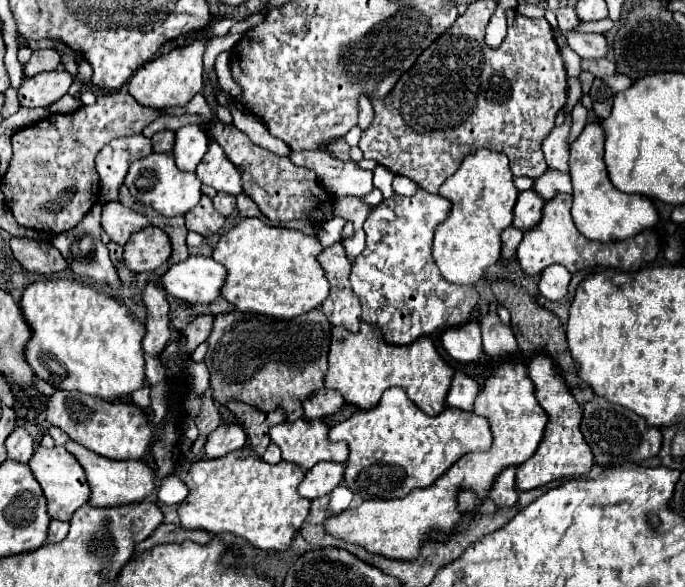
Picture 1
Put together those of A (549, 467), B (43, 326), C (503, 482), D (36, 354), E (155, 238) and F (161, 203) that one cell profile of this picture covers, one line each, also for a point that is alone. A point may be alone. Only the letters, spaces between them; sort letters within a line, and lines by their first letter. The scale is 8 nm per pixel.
A
B D
C
E
F

